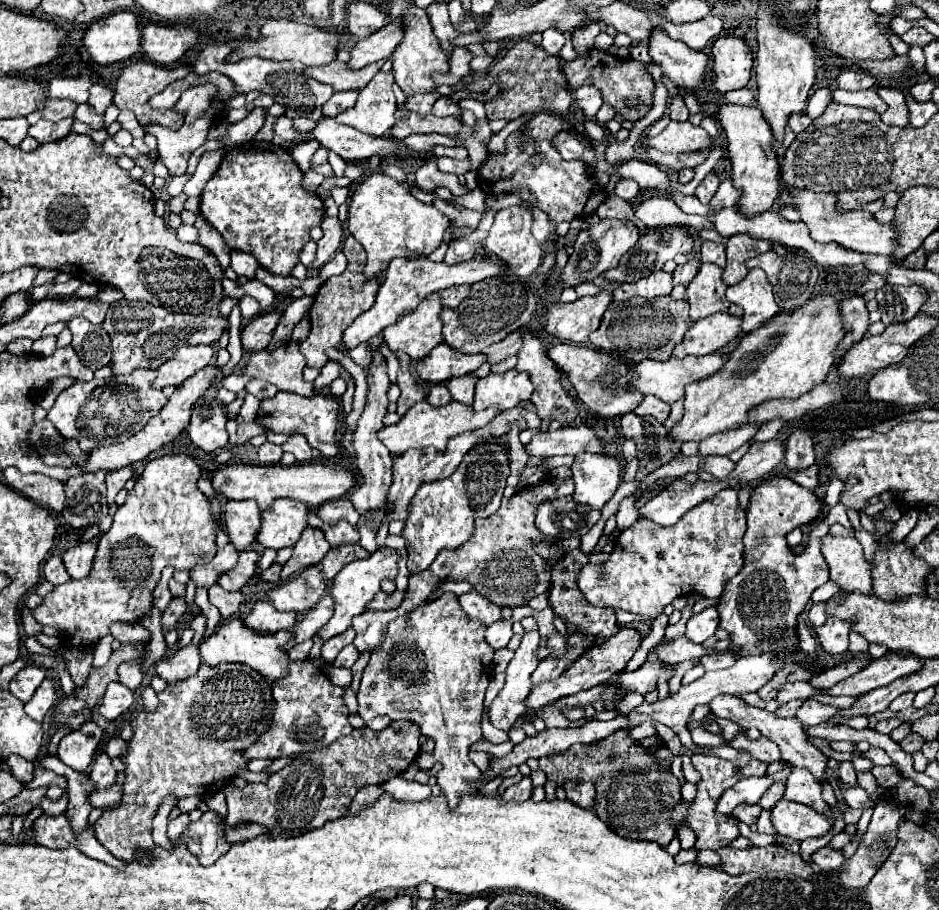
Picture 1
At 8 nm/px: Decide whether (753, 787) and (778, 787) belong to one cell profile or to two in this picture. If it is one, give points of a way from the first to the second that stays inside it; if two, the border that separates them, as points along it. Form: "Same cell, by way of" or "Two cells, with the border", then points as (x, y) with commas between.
Two cells, with the border (758, 803), (760, 801), (760, 798), (762, 797), (762, 794), (764, 794), (764, 792), (766, 792), (766, 790), (768, 790), (768, 788), (775, 782)

